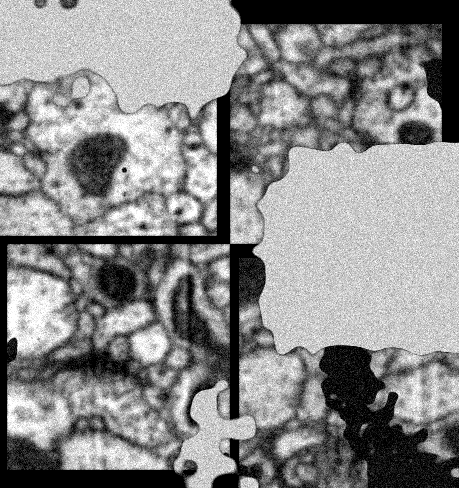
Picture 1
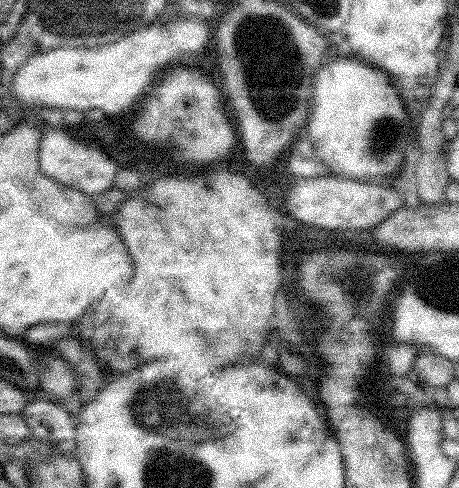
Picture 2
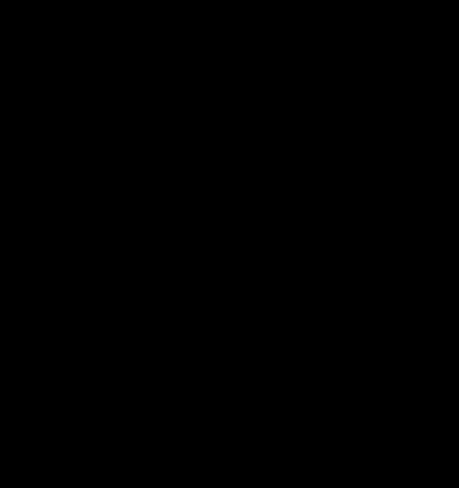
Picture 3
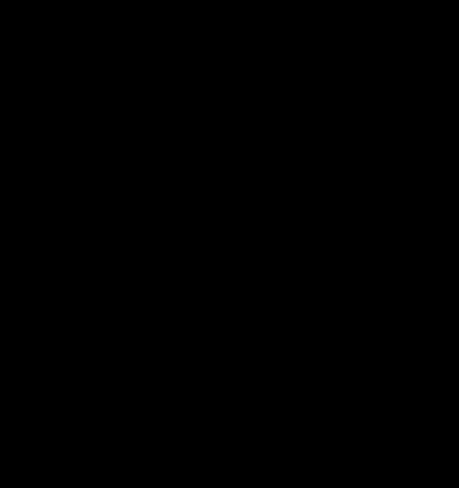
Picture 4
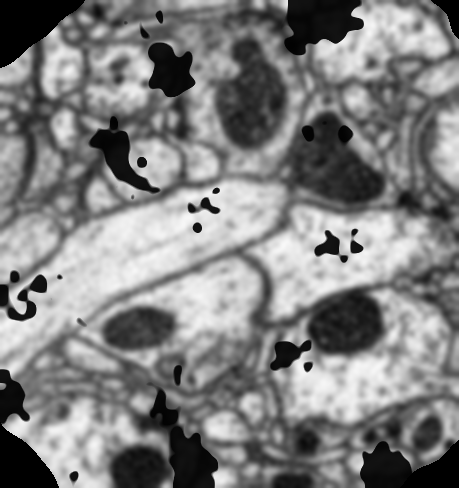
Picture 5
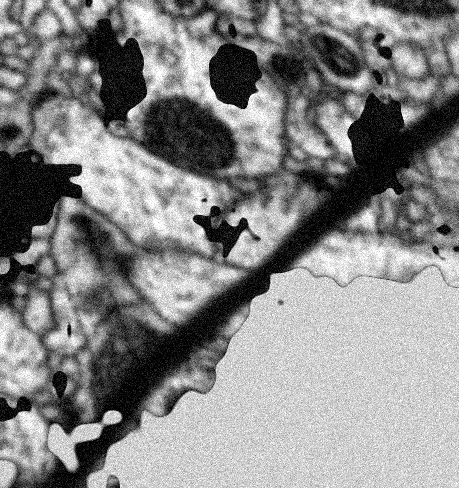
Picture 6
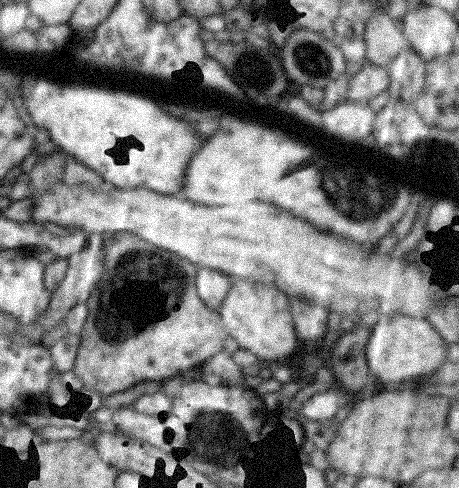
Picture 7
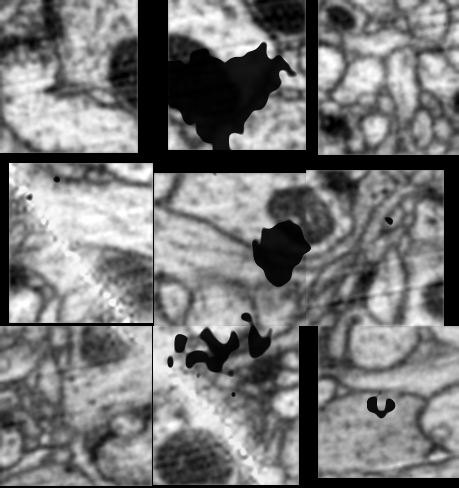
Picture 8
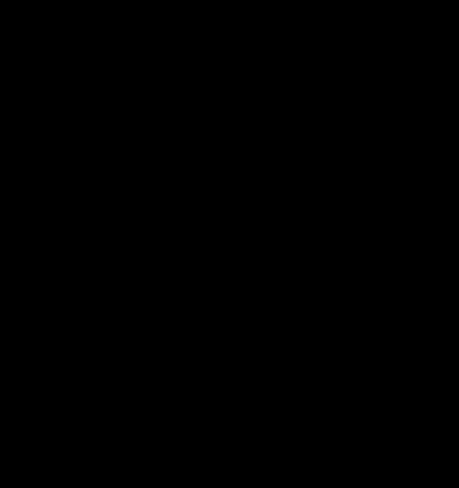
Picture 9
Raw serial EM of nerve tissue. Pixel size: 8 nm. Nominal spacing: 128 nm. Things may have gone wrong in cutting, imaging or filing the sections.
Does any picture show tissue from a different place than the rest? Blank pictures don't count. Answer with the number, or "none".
2

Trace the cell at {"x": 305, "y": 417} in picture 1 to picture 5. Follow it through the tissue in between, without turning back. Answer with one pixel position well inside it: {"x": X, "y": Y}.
{"x": 99, "y": 197}

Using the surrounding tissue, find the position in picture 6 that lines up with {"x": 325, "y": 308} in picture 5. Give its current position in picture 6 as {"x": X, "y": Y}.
{"x": 197, "y": 163}

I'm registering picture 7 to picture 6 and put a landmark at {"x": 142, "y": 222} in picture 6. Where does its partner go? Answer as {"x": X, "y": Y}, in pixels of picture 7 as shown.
{"x": 131, "y": 177}

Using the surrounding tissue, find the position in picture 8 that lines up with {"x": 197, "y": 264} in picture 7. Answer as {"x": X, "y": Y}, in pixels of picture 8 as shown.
{"x": 166, "y": 287}

